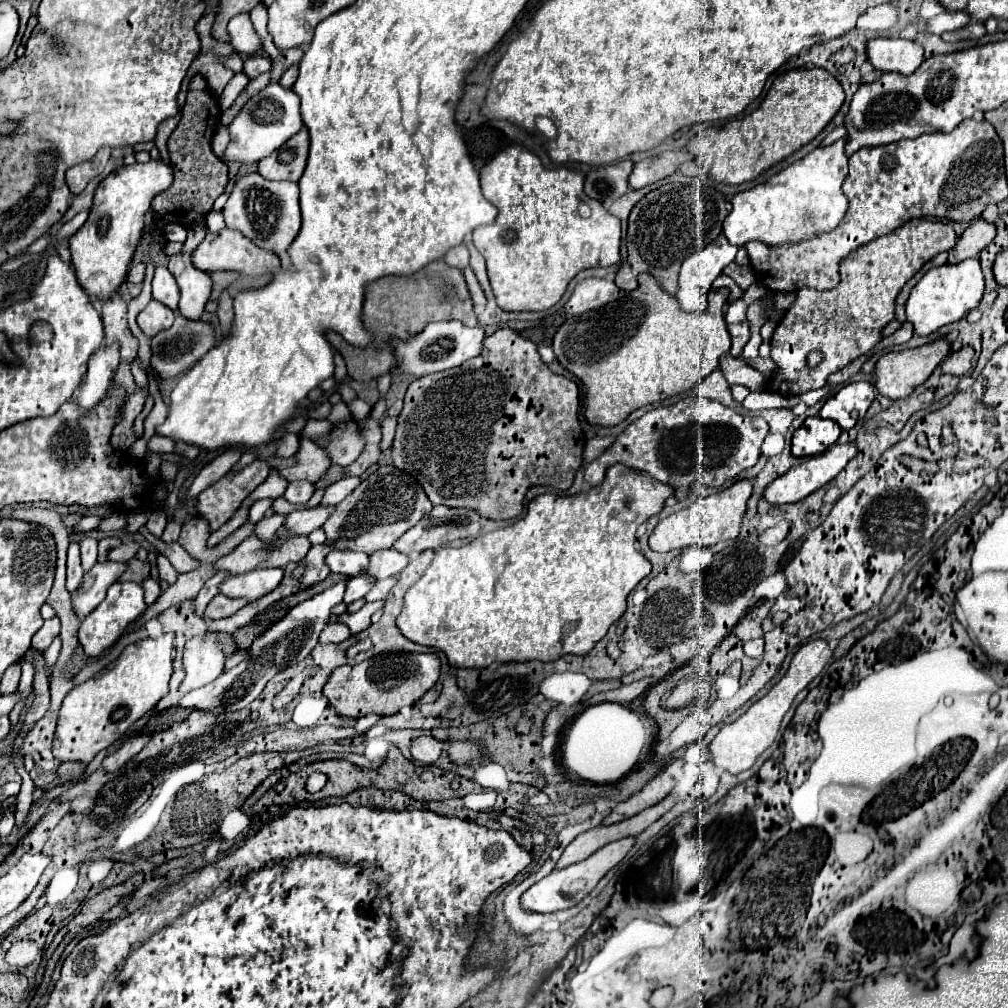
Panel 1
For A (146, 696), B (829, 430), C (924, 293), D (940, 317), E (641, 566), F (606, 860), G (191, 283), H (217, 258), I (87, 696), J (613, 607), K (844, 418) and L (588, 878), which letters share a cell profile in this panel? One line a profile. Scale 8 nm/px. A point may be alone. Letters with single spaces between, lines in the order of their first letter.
A I
B
C D
E J
F L
G
H
K

